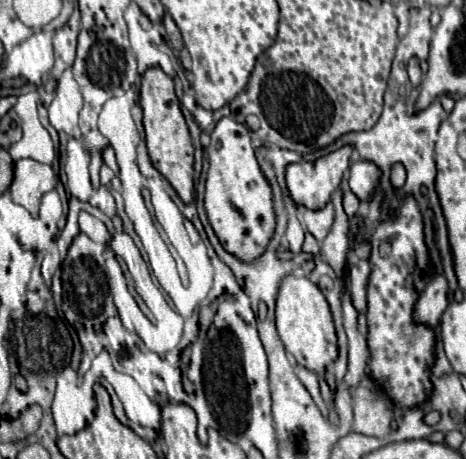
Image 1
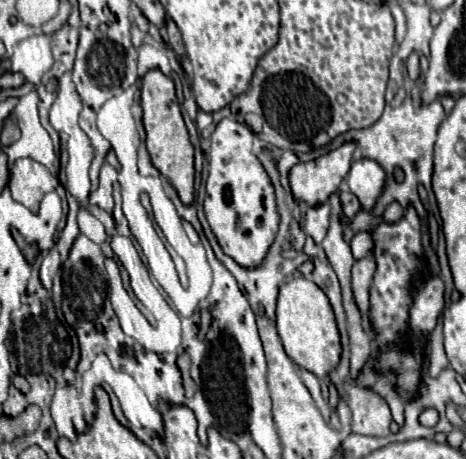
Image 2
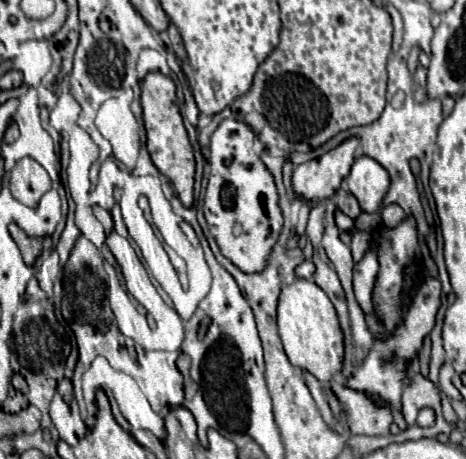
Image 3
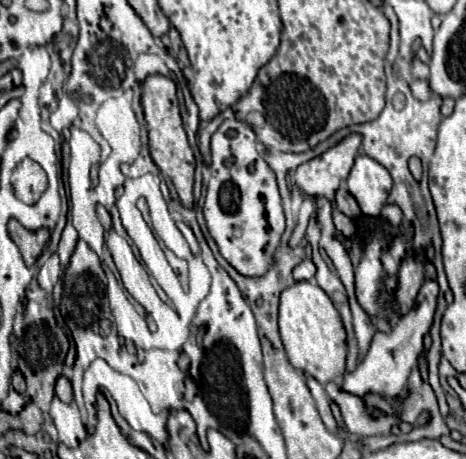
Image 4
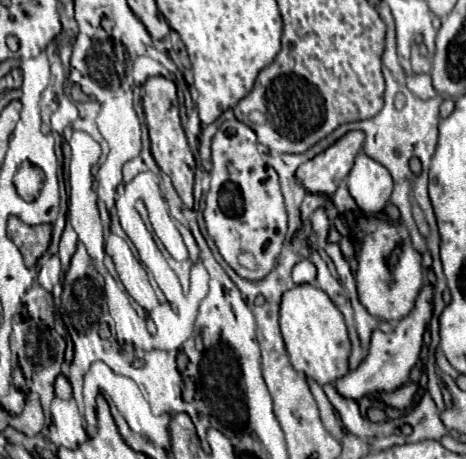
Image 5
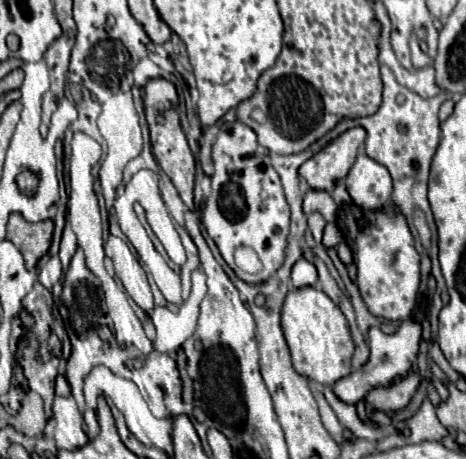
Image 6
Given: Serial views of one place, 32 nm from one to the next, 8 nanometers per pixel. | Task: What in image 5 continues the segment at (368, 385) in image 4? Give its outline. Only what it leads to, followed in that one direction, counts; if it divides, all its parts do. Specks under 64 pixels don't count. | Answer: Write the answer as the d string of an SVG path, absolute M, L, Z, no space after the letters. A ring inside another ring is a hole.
M424 284L412 312L408 316L404 316L402 320L398 320L390 334L374 330L366 358L360 362L360 366L356 370L348 372L346 376L342 376L336 382L338 392L346 398L360 400L366 394L378 394L378 392L388 392L390 394L390 392L396 392L398 388L402 388L410 378L410 370L420 360L422 334L426 332L426 328L430 324L432 310L434 310L434 286Z

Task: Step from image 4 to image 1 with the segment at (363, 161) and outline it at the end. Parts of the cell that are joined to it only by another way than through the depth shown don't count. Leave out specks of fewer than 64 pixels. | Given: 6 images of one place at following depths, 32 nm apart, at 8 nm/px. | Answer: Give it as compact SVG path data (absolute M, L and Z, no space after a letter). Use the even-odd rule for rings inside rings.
M358 160L358 162L352 164L352 168L350 168L348 184L350 184L350 190L352 190L360 200L368 200L368 198L374 194L374 190L376 190L378 178L380 178L380 170L378 170L372 162Z

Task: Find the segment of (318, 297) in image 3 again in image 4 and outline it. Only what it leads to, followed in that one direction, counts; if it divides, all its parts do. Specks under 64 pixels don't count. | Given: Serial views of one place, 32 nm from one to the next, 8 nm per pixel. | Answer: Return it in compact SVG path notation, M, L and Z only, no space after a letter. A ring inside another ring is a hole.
M300 280L284 288L280 294L278 310L280 336L294 368L314 376L320 384L328 384L332 378L342 376L346 368L346 332L340 324L340 314L336 312L332 300L320 292L318 284Z

